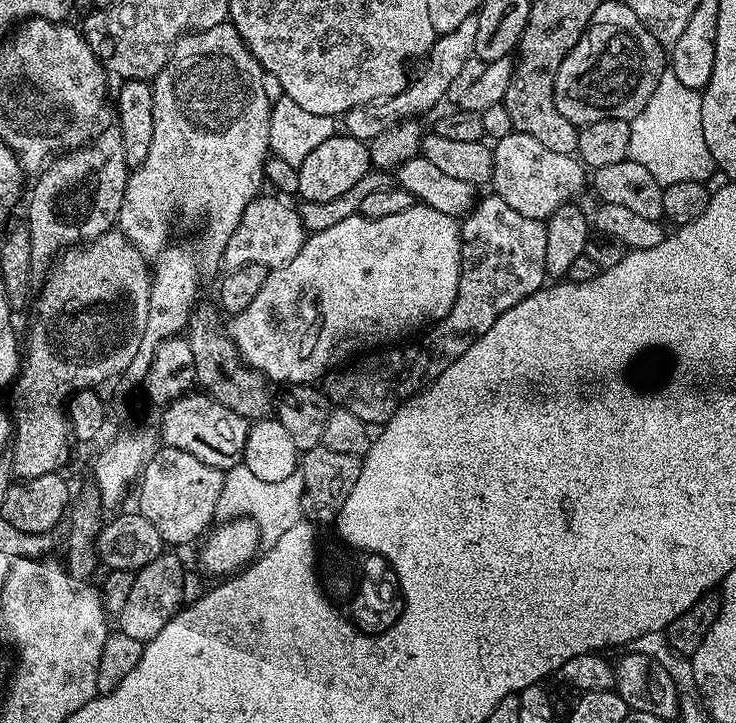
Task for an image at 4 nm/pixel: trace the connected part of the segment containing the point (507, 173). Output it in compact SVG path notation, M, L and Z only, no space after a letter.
M515 130L506 134L506 138L495 141L492 157L494 170L490 184L496 187L493 188L495 195L526 218L547 221L548 217L571 201L568 200L571 196L586 188L586 168L575 155L554 154L554 150L546 150L546 146L530 138L530 134Z

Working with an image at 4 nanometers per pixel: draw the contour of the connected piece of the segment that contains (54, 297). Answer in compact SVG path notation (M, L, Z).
M118 230L102 234L98 238L88 241L87 244L78 244L75 248L66 248L60 253L58 259L48 269L48 275L39 285L38 295L34 300L36 313L28 324L28 341L22 344L22 363L19 373L11 385L12 404L10 403L10 416L14 421L14 439L10 444L10 459L12 462L12 475L17 481L30 478L42 478L42 474L60 472L63 464L68 460L68 440L70 441L70 425L68 423L68 401L72 395L83 388L96 388L107 380L123 377L126 366L130 366L138 351L138 342L142 342L142 330L146 330L146 310L150 306L150 290L152 289L152 277L150 275L149 261L140 253L132 243Z

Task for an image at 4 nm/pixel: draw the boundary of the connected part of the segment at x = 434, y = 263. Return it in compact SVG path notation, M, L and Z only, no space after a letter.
M419 202L413 203L410 210L402 210L402 214L390 214L390 218L367 220L357 214L330 229L311 233L290 262L271 269L254 302L246 310L235 313L229 324L227 321L226 333L245 363L269 381L277 380L281 386L315 385L329 370L343 365L351 352L360 352L363 348L376 350L403 341L408 338L403 336L419 333L444 320L456 301L459 281L457 217L441 214Z

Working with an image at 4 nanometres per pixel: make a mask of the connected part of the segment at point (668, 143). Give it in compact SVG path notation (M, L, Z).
M665 70L658 86L654 86L654 94L650 94L650 102L642 106L642 110L630 122L630 150L628 159L646 166L650 174L662 186L674 182L711 181L712 172L717 171L714 158L710 154L710 146L706 146L706 134L702 134L702 102L701 93L678 82L678 78L670 70Z

